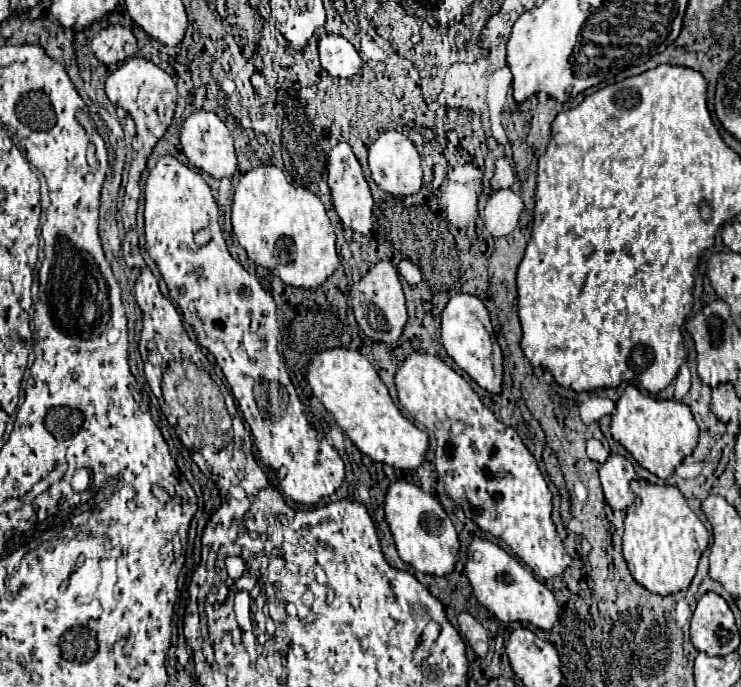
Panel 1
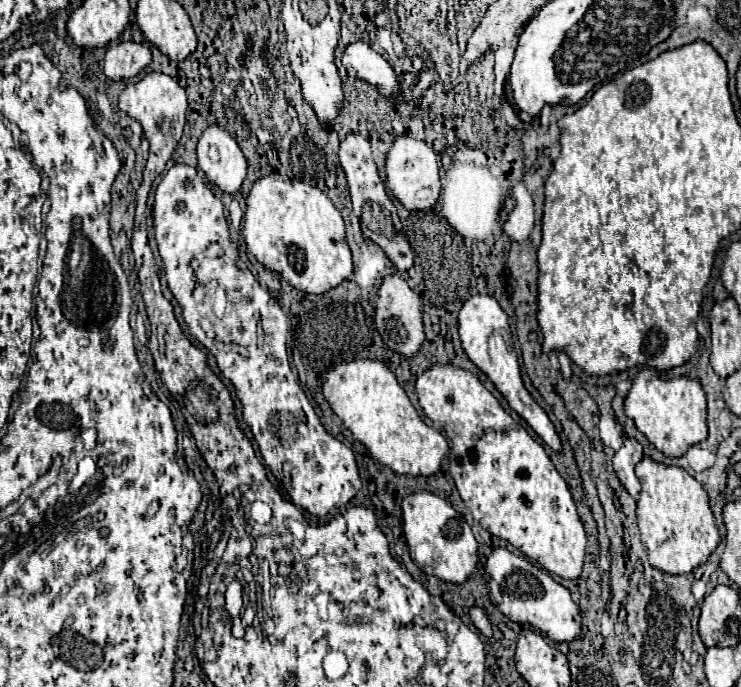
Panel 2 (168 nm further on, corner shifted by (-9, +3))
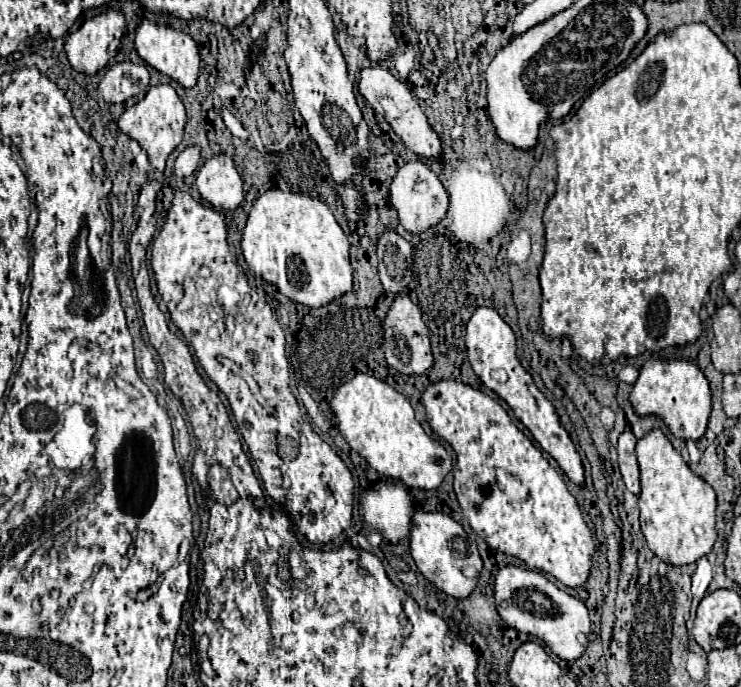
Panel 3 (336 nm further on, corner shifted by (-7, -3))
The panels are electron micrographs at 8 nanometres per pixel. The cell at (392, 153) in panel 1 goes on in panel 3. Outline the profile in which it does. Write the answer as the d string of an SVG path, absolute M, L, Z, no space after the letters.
M424 159L408 161L398 167L398 173L390 183L390 201L398 211L400 223L410 233L422 233L432 225L440 223L448 209L448 193L442 187L438 175L430 169L430 165Z

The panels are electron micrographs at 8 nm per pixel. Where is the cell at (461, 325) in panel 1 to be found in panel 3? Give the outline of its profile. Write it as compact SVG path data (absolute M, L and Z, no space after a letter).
M478 307L466 323L464 341L466 341L466 349L468 349L466 353L470 359L470 365L472 365L474 373L482 379L482 383L508 403L508 407L514 411L514 415L520 419L520 423L532 433L532 437L540 443L540 447L556 459L556 463L570 477L570 481L582 485L584 483L582 459L580 459L578 451L574 449L574 443L568 437L566 429L562 429L552 403L538 391L532 377L520 365L520 361L516 357L516 335L508 327L508 323L498 315L496 309Z

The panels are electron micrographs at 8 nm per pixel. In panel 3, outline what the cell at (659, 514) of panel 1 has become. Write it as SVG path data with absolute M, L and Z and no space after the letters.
M660 429L648 433L636 445L640 465L640 525L650 551L668 565L690 565L706 557L716 541L714 489L684 463Z

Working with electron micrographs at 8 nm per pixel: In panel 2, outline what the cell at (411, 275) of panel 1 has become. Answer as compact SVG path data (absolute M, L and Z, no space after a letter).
M352 133L352 135L344 137L340 141L340 165L346 173L352 205L354 205L354 211L358 211L364 235L370 237L376 245L380 245L384 249L384 253L388 255L388 259L392 261L392 265L398 271L408 271L414 265L414 251L410 249L408 239L404 237L404 233L400 229L398 211L396 211L394 203L390 201L390 197L386 195L386 187L380 179L380 173L378 173L378 167L376 167L374 159L372 159L370 143L358 133Z

